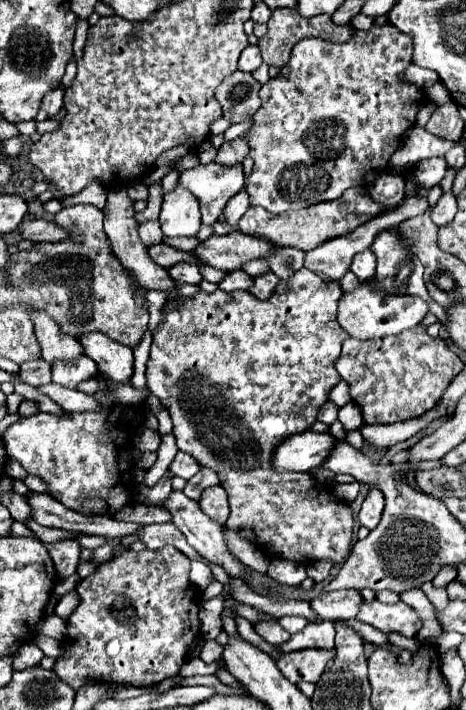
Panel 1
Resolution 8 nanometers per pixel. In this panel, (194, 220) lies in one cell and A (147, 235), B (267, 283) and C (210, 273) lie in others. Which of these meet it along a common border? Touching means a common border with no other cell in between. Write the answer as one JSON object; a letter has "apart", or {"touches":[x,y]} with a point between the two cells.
{"A":{"touches":[160,227]},"B":"apart","C":"apart"}

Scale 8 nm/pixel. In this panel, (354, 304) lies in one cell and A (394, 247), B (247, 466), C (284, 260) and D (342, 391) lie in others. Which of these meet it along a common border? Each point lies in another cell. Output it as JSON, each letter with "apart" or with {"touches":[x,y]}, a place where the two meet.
{"A":{"touches":[401,295]},"B":{"touches":[337,317]},"C":"apart","D":"apart"}

